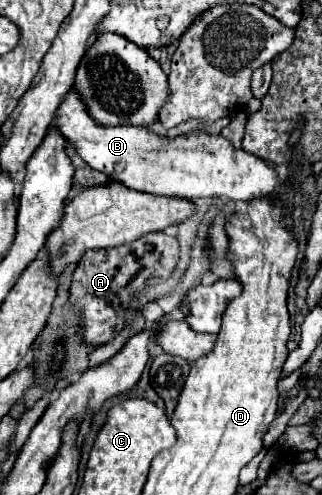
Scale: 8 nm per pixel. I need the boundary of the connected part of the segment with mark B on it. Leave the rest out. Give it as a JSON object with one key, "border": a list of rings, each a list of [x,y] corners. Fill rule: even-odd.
{"border":[[[73,88],[59,104],[51,128],[59,130],[91,168],[105,172],[131,190],[187,200],[199,196],[225,196],[237,202],[273,194],[281,186],[281,178],[273,166],[245,150],[235,150],[227,138],[217,134],[189,132],[169,138],[167,134],[157,134],[153,128],[143,126],[97,126]]]}

